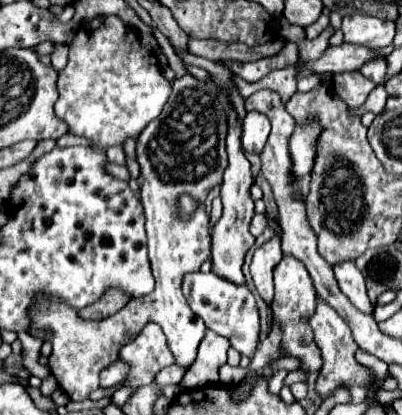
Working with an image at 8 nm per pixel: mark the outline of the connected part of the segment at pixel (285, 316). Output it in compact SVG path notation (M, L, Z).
M283 255L281 263L273 269L275 275L275 301L271 305L273 317L283 325L283 347L287 351L287 355L295 355L303 361L303 371L317 371L323 365L321 359L321 351L313 341L313 333L311 333L311 325L309 325L309 317L315 313L315 305L317 305L317 293L313 287L313 281L307 273L307 269L303 267L303 263L291 255Z

